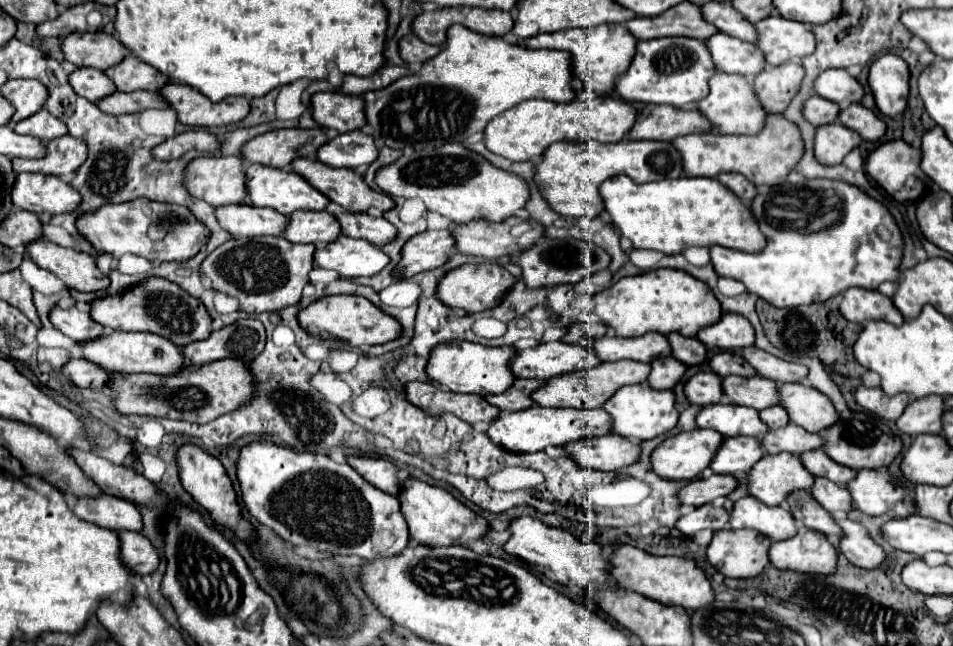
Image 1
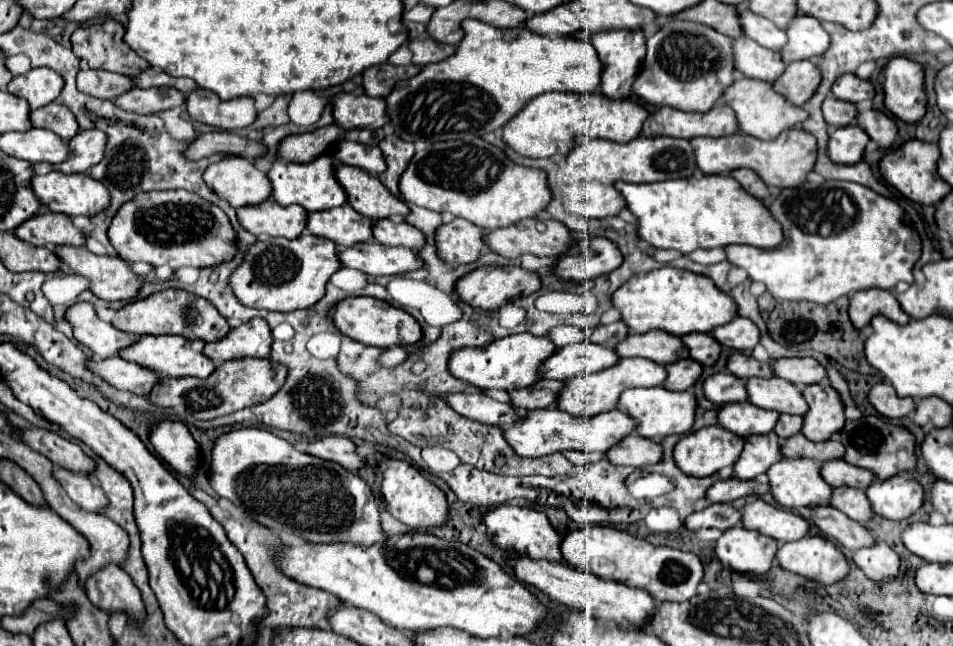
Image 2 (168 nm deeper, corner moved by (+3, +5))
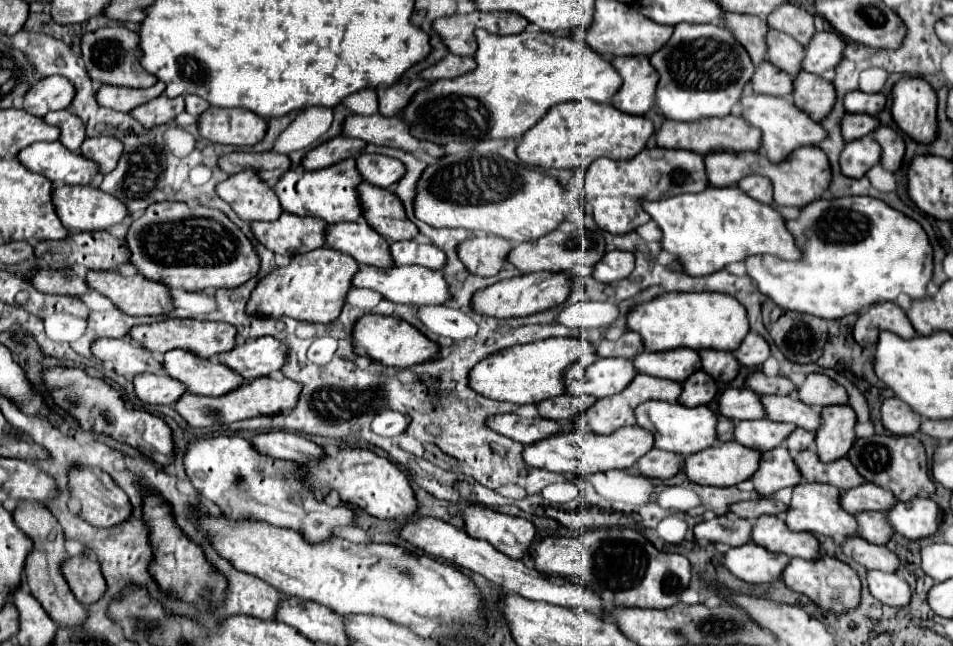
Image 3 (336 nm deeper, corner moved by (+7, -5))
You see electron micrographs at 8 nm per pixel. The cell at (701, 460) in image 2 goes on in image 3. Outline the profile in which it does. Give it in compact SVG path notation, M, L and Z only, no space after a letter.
M735 441L717 443L713 447L689 455L685 459L683 471L693 483L731 487L753 475L759 457L761 457L759 451L741 447Z

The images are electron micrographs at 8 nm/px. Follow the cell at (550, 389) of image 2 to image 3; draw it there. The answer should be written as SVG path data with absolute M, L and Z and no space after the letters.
M557 395L545 401L539 401L535 407L539 411L541 417L545 419L575 419L581 411L585 411L585 407L593 405L591 395Z

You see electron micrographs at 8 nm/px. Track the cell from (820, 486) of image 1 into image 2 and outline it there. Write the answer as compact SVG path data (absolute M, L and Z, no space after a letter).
M839 487L833 489L833 497L831 497L831 505L835 509L839 509L841 513L845 513L849 519L859 521L861 525L867 525L875 513L869 505L869 499L865 497L865 491L857 491L851 487Z

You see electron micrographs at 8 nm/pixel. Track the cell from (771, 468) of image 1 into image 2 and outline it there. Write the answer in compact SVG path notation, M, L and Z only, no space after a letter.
M781 459L767 471L773 499L787 509L829 505L833 489L821 477L821 463L813 459Z

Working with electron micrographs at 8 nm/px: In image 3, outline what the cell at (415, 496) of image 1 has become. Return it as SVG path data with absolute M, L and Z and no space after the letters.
M343 449L337 457L323 457L319 463L307 465L309 485L317 495L327 495L331 489L337 489L341 499L365 509L369 515L379 519L407 521L419 509L419 501L409 485L407 475L393 465L389 459L379 457L365 449Z

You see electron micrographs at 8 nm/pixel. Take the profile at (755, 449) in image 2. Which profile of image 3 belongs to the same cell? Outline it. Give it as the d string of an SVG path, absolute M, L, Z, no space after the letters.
M779 445L773 451L761 453L759 467L749 479L759 495L769 495L777 489L793 487L793 483L799 483L801 473L797 471L797 465L793 463L789 451Z

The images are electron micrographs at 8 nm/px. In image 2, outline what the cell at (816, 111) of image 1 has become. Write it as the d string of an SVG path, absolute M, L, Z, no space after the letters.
M827 97L823 103L823 115L831 127L843 127L843 125L855 123L857 107L849 101L839 101L835 97Z

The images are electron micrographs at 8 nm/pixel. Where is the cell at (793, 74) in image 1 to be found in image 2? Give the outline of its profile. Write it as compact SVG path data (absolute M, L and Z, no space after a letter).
M795 61L789 63L785 73L773 83L775 91L781 93L789 103L801 107L813 93L817 91L817 85L821 83L821 71L811 61Z

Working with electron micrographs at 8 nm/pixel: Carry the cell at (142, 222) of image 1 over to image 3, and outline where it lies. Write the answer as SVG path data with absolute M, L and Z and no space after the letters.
M175 201L153 203L153 205L147 207L147 211L145 211L139 219L133 219L133 223L131 223L129 231L127 231L125 241L127 241L127 249L129 249L129 253L131 253L131 257L129 257L129 259L131 259L131 265L133 265L143 277L147 277L147 279L151 279L151 281L157 281L157 283L163 283L163 285L169 285L169 287L179 287L179 289L185 289L185 291L209 291L209 289L219 289L219 287L233 289L233 287L239 287L241 283L245 283L249 277L253 277L253 275L257 273L257 269L259 269L259 259L257 259L257 255L255 255L255 249L253 249L251 241L241 233L241 229L239 229L235 223L231 223L231 221L227 219L225 213L221 213L219 209L211 209L211 207L201 207L201 205L199 205L199 207L189 207L187 203L175 203Z

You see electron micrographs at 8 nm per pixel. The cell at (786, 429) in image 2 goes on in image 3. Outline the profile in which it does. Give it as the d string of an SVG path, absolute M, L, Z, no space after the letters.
M797 427L787 439L785 439L785 447L793 453L797 451L803 451L803 449L809 449L813 445L813 433L811 431L805 431L801 427Z

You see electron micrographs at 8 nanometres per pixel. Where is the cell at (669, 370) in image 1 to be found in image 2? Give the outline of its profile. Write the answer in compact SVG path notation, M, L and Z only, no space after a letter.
M681 359L673 365L667 365L667 381L665 381L665 389L671 389L671 391L687 391L689 387L693 387L701 373L703 373L703 365L697 363L695 359Z

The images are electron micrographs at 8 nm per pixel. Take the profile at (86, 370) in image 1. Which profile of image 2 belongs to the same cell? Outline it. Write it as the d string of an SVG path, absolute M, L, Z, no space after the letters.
M111 357L105 361L89 361L89 367L101 375L109 385L117 389L131 391L135 395L145 395L153 385L161 379L155 371L143 369L141 365L135 365L133 361L125 361L121 357Z

